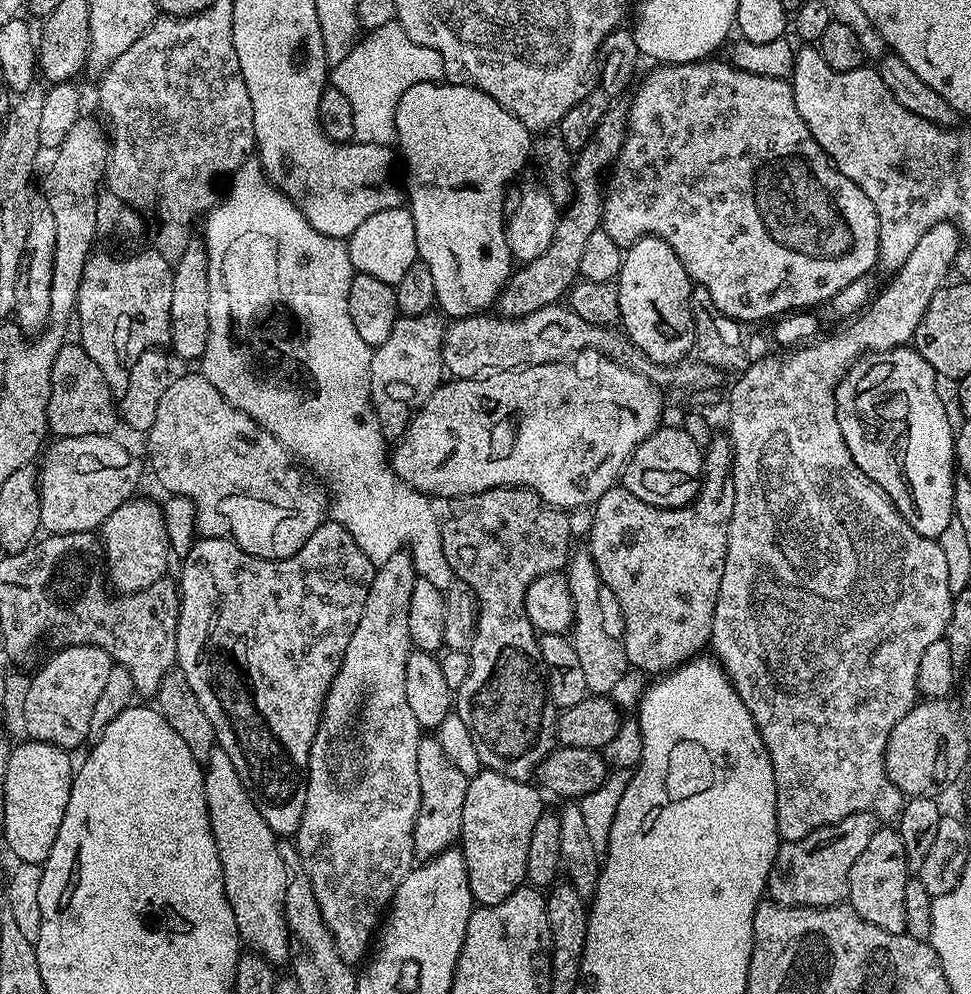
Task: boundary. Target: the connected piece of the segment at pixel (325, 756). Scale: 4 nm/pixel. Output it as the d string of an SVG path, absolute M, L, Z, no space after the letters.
M404 550L395 552L390 558L386 558L386 562L382 562L376 568L376 576L372 580L371 586L368 587L366 602L362 606L362 618L358 618L358 626L350 638L350 646L346 646L346 654L344 655L342 666L326 694L324 709L320 711L318 730L314 734L314 742L310 746L310 758L308 759L306 806L302 810L302 822L298 826L294 837L296 853L300 855L300 864L310 878L310 886L314 890L314 898L318 898L318 906L322 910L322 918L338 946L338 954L350 966L359 965L369 955L370 941L377 931L378 921L381 919L382 913L385 911L386 905L391 901L393 894L398 890L400 883L412 871L416 860L416 855L414 854L414 822L416 821L418 806L420 805L418 742L422 735L422 729L410 710L410 702L406 702L406 658L414 651L412 639L410 638L408 615L410 614L410 593L414 590L414 582L417 578L416 560Z

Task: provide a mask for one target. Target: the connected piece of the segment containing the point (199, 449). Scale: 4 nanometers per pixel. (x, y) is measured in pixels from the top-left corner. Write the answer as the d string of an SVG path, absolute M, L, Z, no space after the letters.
M193 370L193 372L186 373L185 376L179 376L168 381L166 394L162 394L162 402L158 402L158 410L154 414L154 426L150 426L146 433L148 456L152 459L152 468L156 471L157 482L165 488L163 491L173 496L188 496L192 499L196 507L196 530L201 537L224 536L229 532L236 539L233 540L235 547L263 560L285 560L298 554L298 550L302 550L302 546L306 546L306 542L314 534L316 527L324 523L326 519L325 489L311 475L306 474L303 467L290 462L290 457L282 446L282 442L278 442L269 432L259 428L242 410L238 410L233 404L226 402L226 398L222 398L222 394L218 394L218 390L214 390L214 386L210 386L208 379L199 371Z

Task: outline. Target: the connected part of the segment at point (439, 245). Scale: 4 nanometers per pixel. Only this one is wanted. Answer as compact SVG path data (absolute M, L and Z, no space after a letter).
M427 80L410 86L402 94L396 111L396 138L408 167L406 204L414 218L418 257L430 266L439 311L448 318L475 316L497 303L504 283L514 271L506 231L504 187L530 160L532 136L528 128L503 108L490 94L470 84Z

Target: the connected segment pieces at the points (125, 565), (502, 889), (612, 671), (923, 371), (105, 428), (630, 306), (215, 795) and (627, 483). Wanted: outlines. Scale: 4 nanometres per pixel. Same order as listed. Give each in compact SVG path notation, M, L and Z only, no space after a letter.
M133 498L127 500L106 522L98 529L99 539L102 541L102 560L106 565L106 580L109 585L120 594L141 592L154 582L165 579L170 561L170 545L164 514L159 503L152 500Z
M481 770L477 776L469 779L466 802L462 802L462 826L458 844L466 858L470 894L477 905L502 902L525 883L528 874L526 854L530 854L530 834L534 834L534 825L546 810L543 798L545 799L541 789L535 783L506 778L497 772Z
M586 550L573 551L566 565L566 575L572 599L570 639L574 654L578 654L589 693L600 694L616 686L618 680L630 669L626 650L623 643L617 637L615 640L611 630L604 625L604 608L600 605L602 585L592 555Z
M903 346L881 351L877 360L869 364L856 362L849 367L836 388L836 417L842 426L842 438L854 462L880 487L892 504L918 530L918 534L939 538L942 530L954 519L954 424L948 421L948 412L936 389L935 370L918 354L915 347Z
M66 342L54 358L50 374L52 397L48 403L48 432L61 436L106 436L115 433L118 425L118 404L102 370L98 370L94 358L86 354L79 342Z
M644 236L624 252L620 275L614 281L618 290L620 324L623 335L656 364L679 365L696 346L690 298L694 282L682 266L678 254L661 236Z
M218 746L213 748L203 765L202 772L212 836L216 840L218 858L222 862L226 898L234 910L241 941L248 943L249 940L252 943L249 945L260 955L265 956L274 966L287 965L290 960L290 933L284 917L284 895L288 881L288 868L282 862L278 837L270 830L266 818L262 818L242 778L238 778L238 770L234 770L234 762L230 762L230 754L226 754L226 750Z
M661 426L632 451L632 457L624 465L622 486L650 506L682 508L696 499L703 470L704 452L683 426Z

